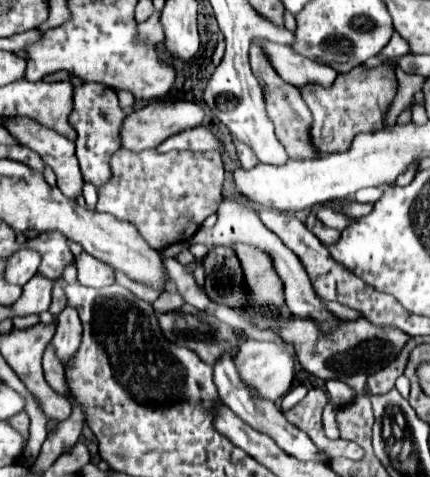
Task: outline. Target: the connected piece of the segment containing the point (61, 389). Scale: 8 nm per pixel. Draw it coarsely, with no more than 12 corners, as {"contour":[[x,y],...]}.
{"contour":[[52,346],[46,348],[42,364],[48,386],[68,396],[64,368]]}

